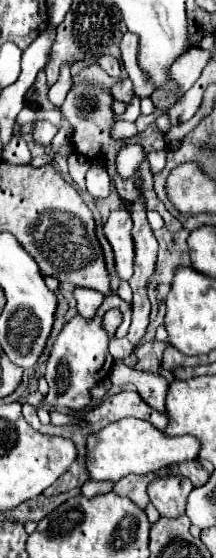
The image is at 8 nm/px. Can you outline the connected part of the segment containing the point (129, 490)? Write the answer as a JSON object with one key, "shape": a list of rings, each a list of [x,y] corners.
{"shape":[[[128,475],[128,477],[120,479],[120,481],[114,485],[114,493],[124,495],[124,497],[130,497],[136,505],[146,507],[146,505],[148,505],[146,487],[148,487],[148,483],[150,483],[152,479],[154,479],[154,475]]]}

